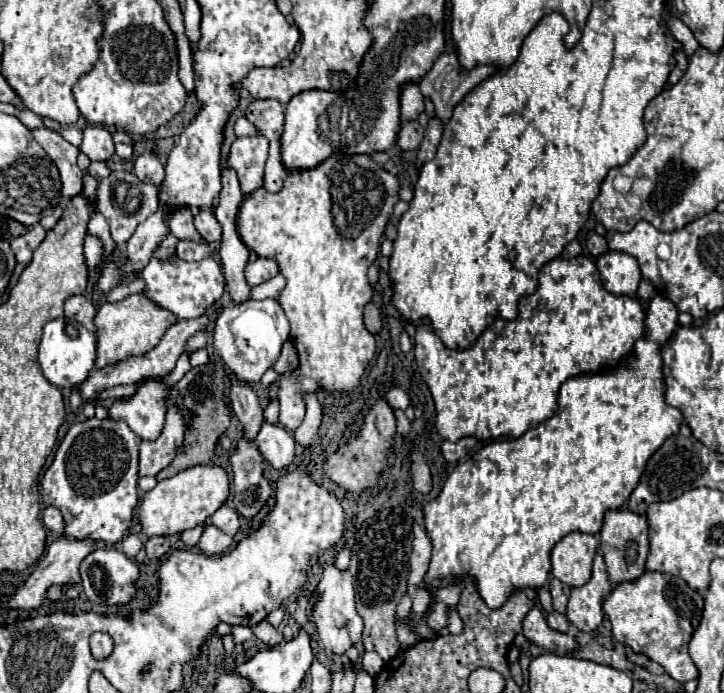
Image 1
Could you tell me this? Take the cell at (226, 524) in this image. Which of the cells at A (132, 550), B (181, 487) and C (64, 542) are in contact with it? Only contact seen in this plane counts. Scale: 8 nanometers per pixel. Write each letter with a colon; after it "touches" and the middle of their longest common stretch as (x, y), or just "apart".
A: apart
B: touches (215, 511)
C: apart

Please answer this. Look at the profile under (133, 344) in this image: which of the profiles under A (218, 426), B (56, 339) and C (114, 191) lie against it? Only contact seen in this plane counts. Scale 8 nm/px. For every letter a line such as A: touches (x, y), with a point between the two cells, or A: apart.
A: apart
B: touches (96, 349)
C: apart

